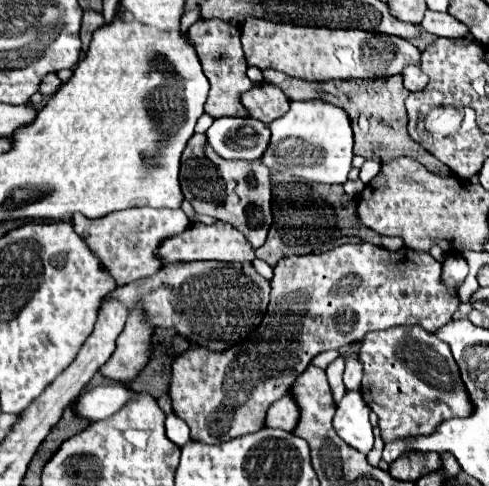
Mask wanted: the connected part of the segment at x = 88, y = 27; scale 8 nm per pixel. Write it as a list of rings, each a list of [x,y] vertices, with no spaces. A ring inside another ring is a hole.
[[[87,9],[87,11],[83,13],[83,31],[93,33],[93,31],[99,29],[103,23],[105,23],[105,21],[103,21],[103,15],[97,13],[95,9]]]

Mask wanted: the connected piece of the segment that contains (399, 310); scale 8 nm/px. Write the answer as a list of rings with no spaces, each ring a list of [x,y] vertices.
[[[345,243],[321,255],[283,257],[271,279],[269,309],[247,341],[225,351],[211,351],[195,345],[173,361],[169,385],[173,411],[189,425],[193,441],[225,443],[255,433],[265,423],[267,407],[289,391],[293,381],[307,369],[315,355],[361,341],[369,331],[395,325],[421,325],[429,333],[435,333],[445,321],[453,319],[459,303],[457,291],[441,285],[441,263],[429,253],[417,253],[409,247],[389,251],[371,243]]]

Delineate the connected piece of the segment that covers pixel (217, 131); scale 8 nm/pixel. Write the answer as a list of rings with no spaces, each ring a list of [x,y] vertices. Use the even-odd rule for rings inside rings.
[[[219,117],[207,129],[209,145],[225,159],[261,159],[269,137],[269,129],[251,117]]]

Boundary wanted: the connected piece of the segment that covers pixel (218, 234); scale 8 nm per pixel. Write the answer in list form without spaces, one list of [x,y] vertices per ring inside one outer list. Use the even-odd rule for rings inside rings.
[[[215,221],[213,225],[203,225],[203,223],[191,225],[189,229],[185,229],[185,233],[179,233],[177,237],[169,237],[169,241],[161,241],[161,249],[157,249],[157,255],[161,255],[165,265],[179,263],[179,261],[201,261],[201,259],[237,261],[237,263],[255,259],[255,251],[251,243],[245,239],[245,235],[241,235],[233,225],[225,221]]]

